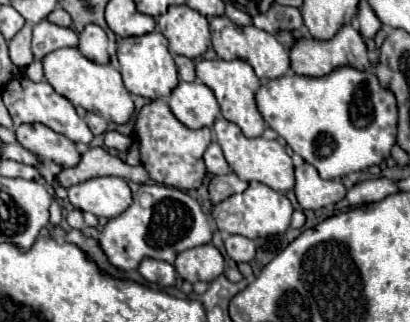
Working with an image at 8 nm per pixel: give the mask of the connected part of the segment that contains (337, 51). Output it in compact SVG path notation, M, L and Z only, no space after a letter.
M344 25L330 41L316 41L316 39L296 41L296 45L290 49L290 61L292 61L292 71L296 75L304 75L304 77L324 77L324 75L332 73L334 69L340 69L346 65L360 69L360 71L366 71L372 67L372 63L368 59L366 43L352 25Z

